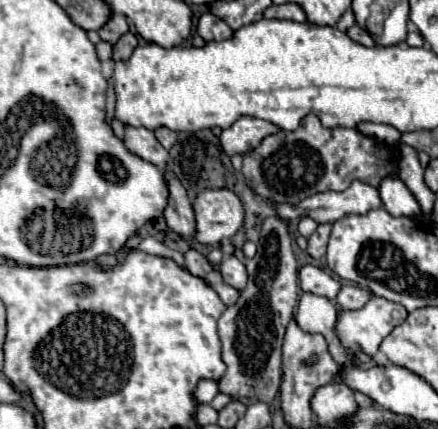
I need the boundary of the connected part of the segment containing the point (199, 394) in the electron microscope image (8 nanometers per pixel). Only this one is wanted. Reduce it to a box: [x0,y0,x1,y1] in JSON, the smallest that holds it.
[195,380,219,402]

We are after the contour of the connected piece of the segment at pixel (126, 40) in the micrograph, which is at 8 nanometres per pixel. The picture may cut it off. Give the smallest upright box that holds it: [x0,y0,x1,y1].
[113,32,137,60]

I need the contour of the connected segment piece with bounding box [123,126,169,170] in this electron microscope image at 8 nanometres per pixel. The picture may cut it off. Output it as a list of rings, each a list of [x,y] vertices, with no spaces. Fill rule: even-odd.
[[[125,126],[125,148],[129,152],[133,152],[135,156],[155,164],[157,168],[165,170],[167,160],[169,160],[169,152],[157,142],[155,134],[147,128],[133,128],[133,126]]]

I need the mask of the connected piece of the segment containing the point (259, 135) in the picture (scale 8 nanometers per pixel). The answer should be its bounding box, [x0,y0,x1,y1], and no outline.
[221,116,279,156]

